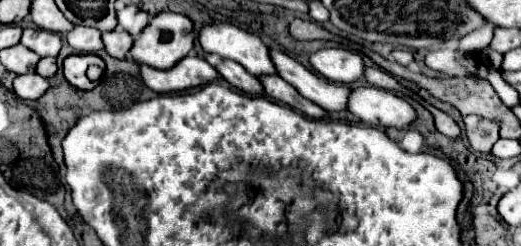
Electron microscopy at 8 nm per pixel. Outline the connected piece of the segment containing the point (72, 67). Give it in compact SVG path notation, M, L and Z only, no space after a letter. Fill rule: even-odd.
M71 55L71 57L67 57L65 63L63 63L63 67L65 67L65 69L63 69L63 71L65 71L65 79L67 79L73 87L83 89L83 91L97 87L97 81L91 81L91 79L87 77L87 69L89 69L91 65L99 67L101 71L105 71L105 63L103 63L103 59L97 57L97 55Z

